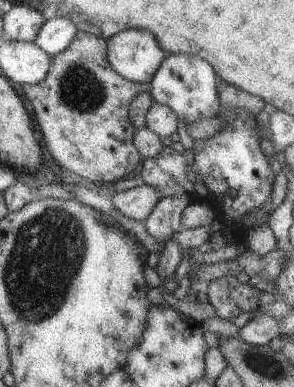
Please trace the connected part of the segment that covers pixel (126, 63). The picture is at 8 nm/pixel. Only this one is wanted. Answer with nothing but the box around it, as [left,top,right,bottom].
[107,29,167,84]

